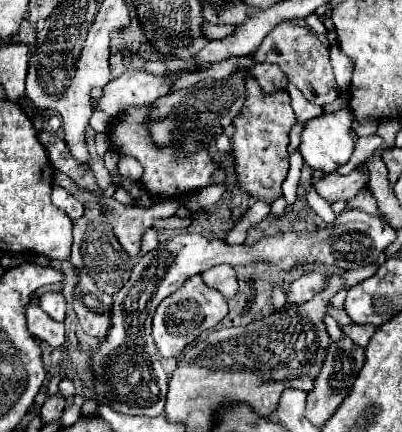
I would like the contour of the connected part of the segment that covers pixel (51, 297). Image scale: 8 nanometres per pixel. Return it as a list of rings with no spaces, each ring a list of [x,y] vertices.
[[[47,292],[39,298],[39,306],[53,318],[63,322],[67,316],[67,302],[63,298],[63,294],[55,294],[55,292]]]

